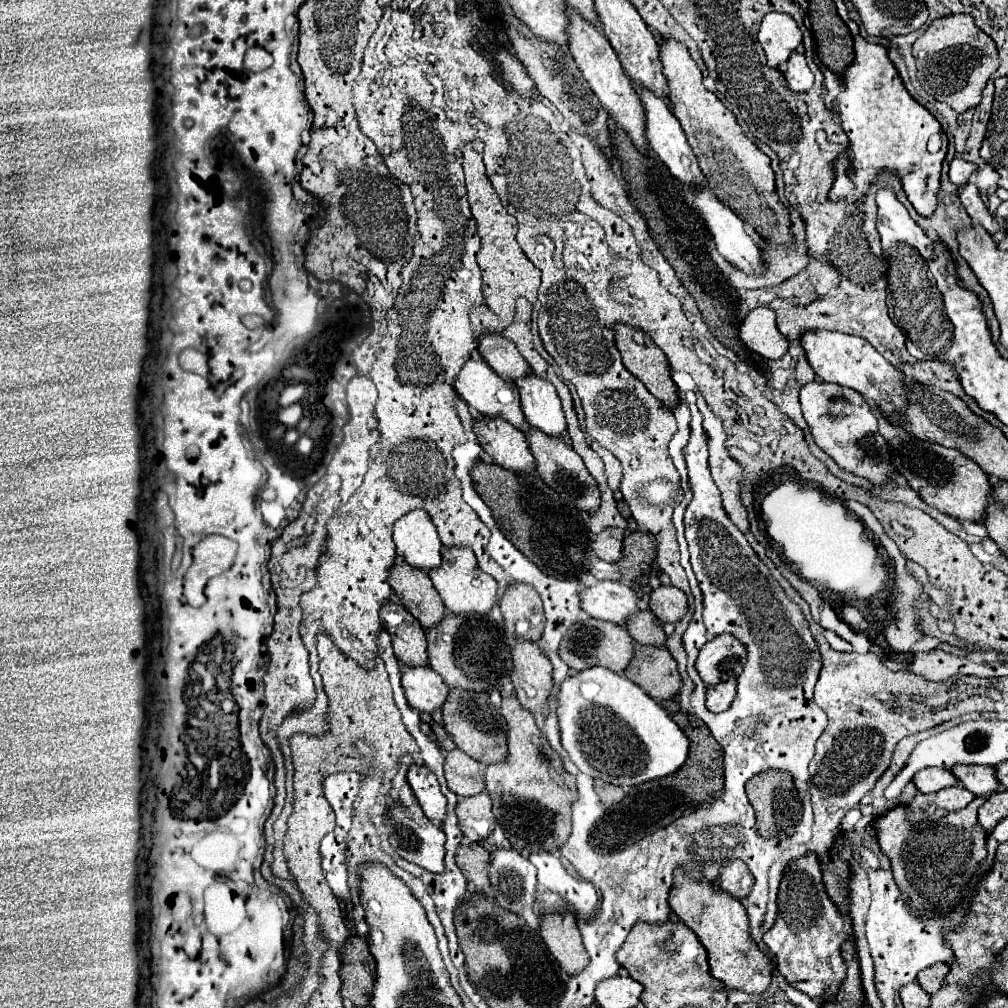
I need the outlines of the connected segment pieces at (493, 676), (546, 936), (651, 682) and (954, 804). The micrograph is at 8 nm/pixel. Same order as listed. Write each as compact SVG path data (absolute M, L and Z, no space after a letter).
M446 613L440 625L426 631L426 637L428 637L428 663L450 689L458 687L488 693L490 689L500 687L502 677L510 677L512 673L510 645L504 635L504 629L500 629L486 615L462 617Z
M574 913L544 915L540 919L540 933L548 951L568 975L576 975L584 969L584 965L588 965L588 953L584 949Z
M636 643L636 653L626 669L626 677L656 701L672 699L682 689L678 663L664 647L644 647Z
M958 785L930 795L918 793L908 805L908 821L912 825L924 821L940 821L940 817L964 809L972 799L974 799L972 793L968 793L968 789Z

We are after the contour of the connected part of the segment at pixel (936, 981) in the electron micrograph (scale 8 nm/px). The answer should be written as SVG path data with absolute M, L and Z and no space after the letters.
M936 963L936 965L928 967L928 969L924 969L922 973L918 973L918 983L922 985L922 989L926 993L936 993L946 983L948 973L950 973L948 963Z

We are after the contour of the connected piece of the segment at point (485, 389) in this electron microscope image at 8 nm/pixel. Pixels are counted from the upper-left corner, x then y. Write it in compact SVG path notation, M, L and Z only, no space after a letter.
M468 359L466 365L462 367L462 371L460 371L454 387L456 387L458 395L460 395L460 399L464 399L470 407L474 407L480 415L504 419L504 421L508 421L510 425L514 425L516 429L522 429L522 425L526 423L526 421L524 421L522 407L520 407L518 389L516 389L514 385L510 385L508 381L504 381L502 377L498 377L498 375L488 367L488 363L476 361L476 359Z

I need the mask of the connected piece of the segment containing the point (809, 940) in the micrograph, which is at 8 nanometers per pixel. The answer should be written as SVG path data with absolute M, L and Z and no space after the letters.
M806 853L804 857L796 859L784 873L784 879L780 883L780 899L778 899L778 919L776 925L764 935L764 943L768 949L776 955L776 967L778 973L784 975L784 979L798 991L806 993L818 1003L832 1003L836 999L836 993L846 977L846 961L840 953L840 945L848 941L852 927L848 925L846 917L838 911L834 901L828 897L828 891L824 889L822 881L822 865L814 853Z

